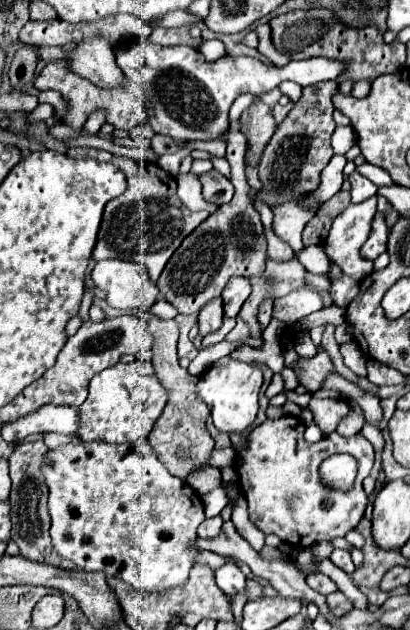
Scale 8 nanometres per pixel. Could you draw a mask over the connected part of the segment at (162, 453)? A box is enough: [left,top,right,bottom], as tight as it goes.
[147,318,215,480]

